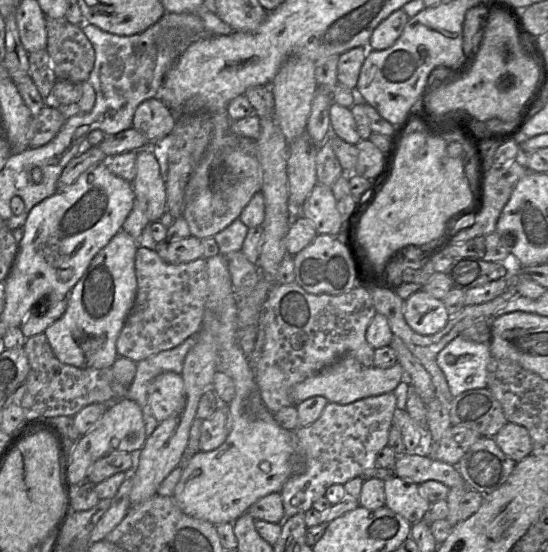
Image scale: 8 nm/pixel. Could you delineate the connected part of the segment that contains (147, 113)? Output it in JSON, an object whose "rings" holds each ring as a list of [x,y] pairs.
{"rings":[[[150,98],[138,106],[132,126],[155,143],[172,133],[175,120],[176,114],[162,100]]]}

